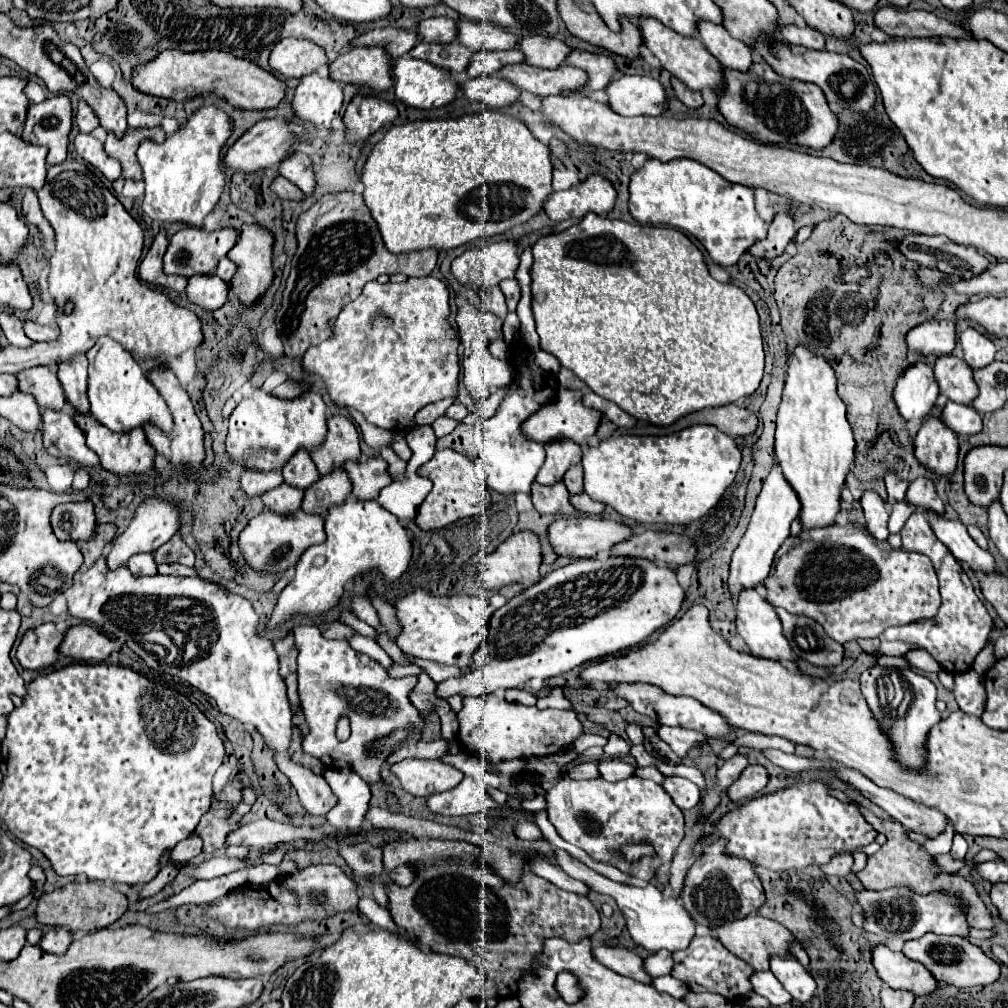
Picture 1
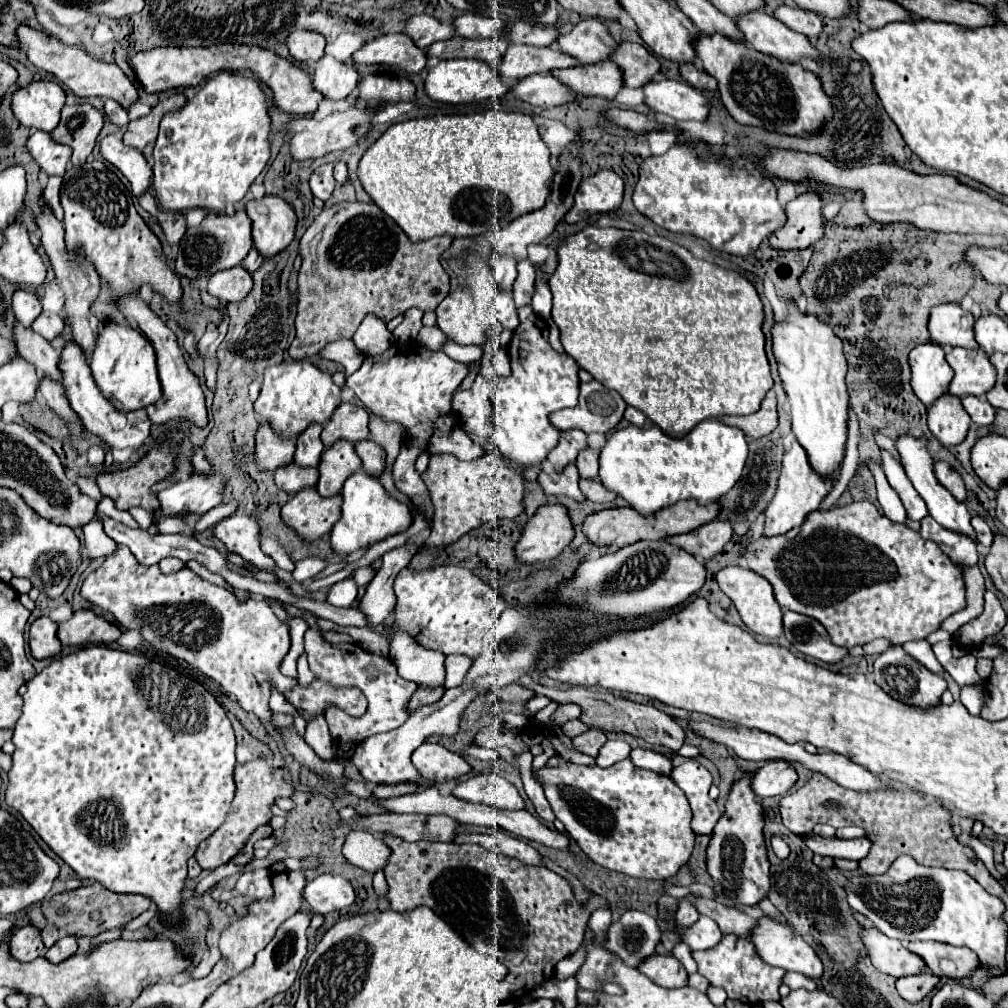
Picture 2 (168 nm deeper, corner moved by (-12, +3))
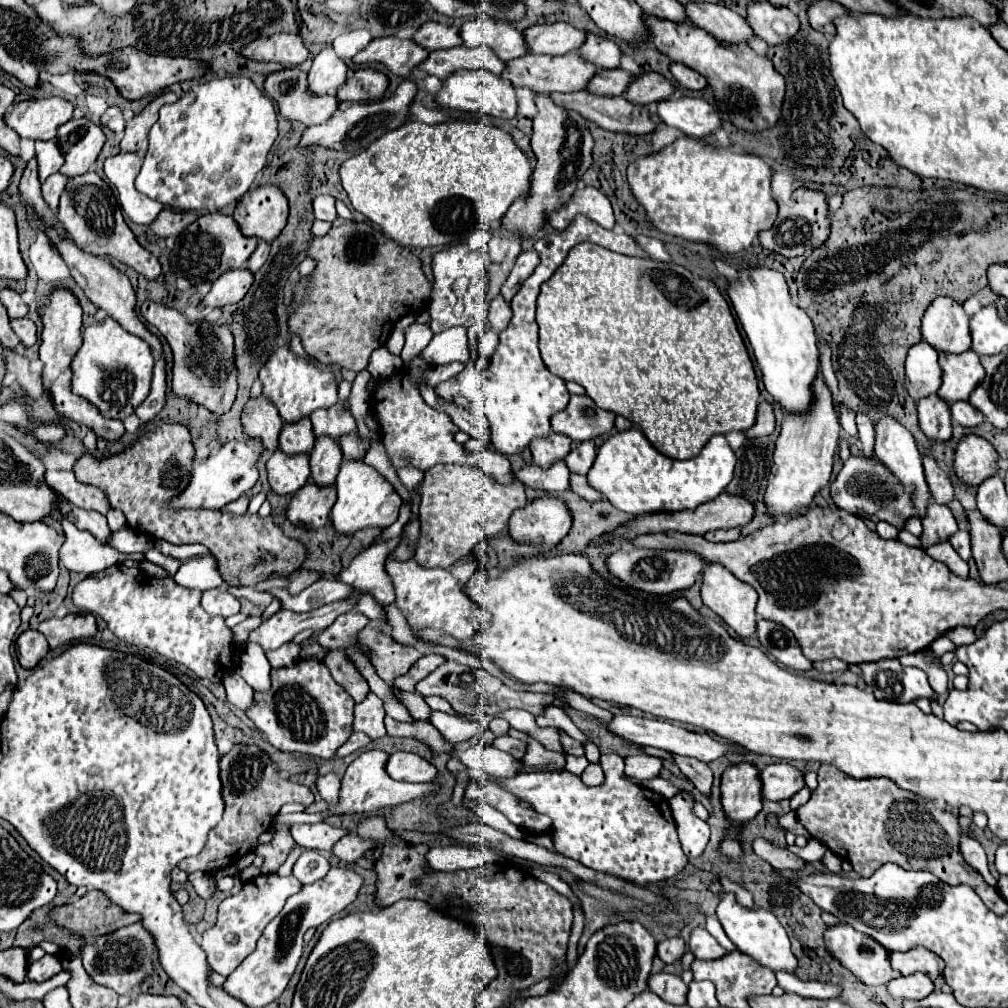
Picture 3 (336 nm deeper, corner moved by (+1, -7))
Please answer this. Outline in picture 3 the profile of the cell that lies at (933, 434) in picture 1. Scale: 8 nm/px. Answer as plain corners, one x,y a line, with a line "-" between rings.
939,395
919,399
919,425
931,441
951,439
951,405

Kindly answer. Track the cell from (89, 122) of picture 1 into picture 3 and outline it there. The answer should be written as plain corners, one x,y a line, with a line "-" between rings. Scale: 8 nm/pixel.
109,107
103,115
101,115
101,123
105,127
109,127
115,133
123,133
125,129
125,119
123,119
123,111
119,107

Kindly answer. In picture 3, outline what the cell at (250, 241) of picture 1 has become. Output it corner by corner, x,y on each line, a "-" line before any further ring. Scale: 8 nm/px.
267,183
243,195
235,207
235,221
245,237
273,241
287,223
289,205
279,185

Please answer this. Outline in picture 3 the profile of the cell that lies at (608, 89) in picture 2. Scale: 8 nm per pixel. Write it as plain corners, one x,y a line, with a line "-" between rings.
617,67
617,69
605,69
591,79
591,87
587,91
591,93
601,93
601,95
623,95
627,87
633,83
635,75

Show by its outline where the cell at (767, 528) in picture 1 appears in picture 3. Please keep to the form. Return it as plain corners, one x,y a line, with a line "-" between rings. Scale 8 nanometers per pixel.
819,373
811,385
813,403
807,413
785,413
783,429
775,445
773,469
769,475
769,485
765,493
767,507
773,515
791,515
803,507
807,507
813,495
829,483
831,463
839,441
839,419
833,405
833,395

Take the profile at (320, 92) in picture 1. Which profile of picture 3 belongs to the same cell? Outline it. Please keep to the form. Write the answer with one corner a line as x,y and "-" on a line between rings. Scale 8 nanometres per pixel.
323,47
321,53
313,59
313,67
309,71
309,87
315,95
337,93
337,87
343,85
347,77
345,61
333,51
333,47

